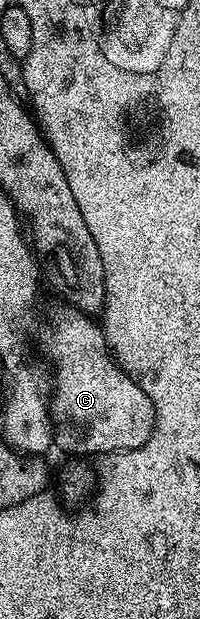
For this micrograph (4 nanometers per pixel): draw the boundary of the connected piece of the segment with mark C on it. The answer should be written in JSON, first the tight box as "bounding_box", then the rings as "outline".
{"bounding_box":[50,308,154,456],"outline":[[[70,308],[67,311],[50,330],[50,358],[55,366],[55,370],[52,370],[52,417],[56,446],[67,450],[70,456],[117,454],[119,450],[141,446],[144,439],[150,438],[154,431],[152,400],[148,400],[144,388],[140,388],[140,384],[128,377],[114,361],[110,348],[106,345],[106,333],[102,331],[101,325],[91,315],[80,310]]]}

